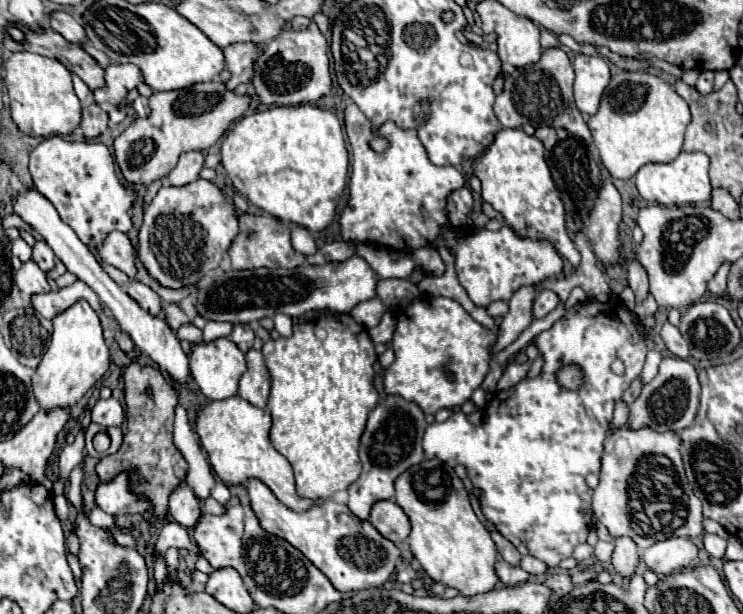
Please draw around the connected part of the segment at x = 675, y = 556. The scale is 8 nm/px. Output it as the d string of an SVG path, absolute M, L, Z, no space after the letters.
M670 537L664 541L656 541L652 547L642 551L642 559L648 569L658 575L668 575L676 569L688 567L698 557L698 547L684 537Z

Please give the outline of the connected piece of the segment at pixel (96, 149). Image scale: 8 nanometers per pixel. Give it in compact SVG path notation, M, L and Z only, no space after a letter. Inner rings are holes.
M48 137L30 153L30 175L34 187L56 207L60 219L68 223L90 249L100 249L116 229L122 233L132 229L138 193L134 185L120 179L114 157L104 143Z

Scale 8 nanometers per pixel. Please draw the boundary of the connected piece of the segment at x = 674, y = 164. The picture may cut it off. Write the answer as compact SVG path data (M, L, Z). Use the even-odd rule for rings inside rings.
M682 151L670 163L648 163L636 173L636 187L646 201L660 205L680 205L680 203L702 203L710 199L710 177L708 177L710 159L704 153L686 153Z

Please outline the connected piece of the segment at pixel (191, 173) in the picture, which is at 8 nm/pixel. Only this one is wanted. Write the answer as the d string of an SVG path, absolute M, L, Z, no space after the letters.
M188 151L180 155L178 165L168 173L168 183L182 187L196 181L202 165L204 165L204 157L200 151Z

